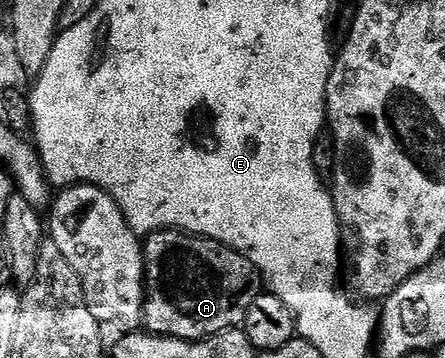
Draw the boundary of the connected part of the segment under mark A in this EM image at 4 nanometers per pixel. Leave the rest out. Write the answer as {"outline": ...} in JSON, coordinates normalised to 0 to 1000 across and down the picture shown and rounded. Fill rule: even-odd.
{"outline":[[[393,637],[339,648],[321,670],[326,852],[321,905],[351,939],[467,950],[512,916],[542,916],[564,844],[591,816],[591,774],[530,693]]]}

